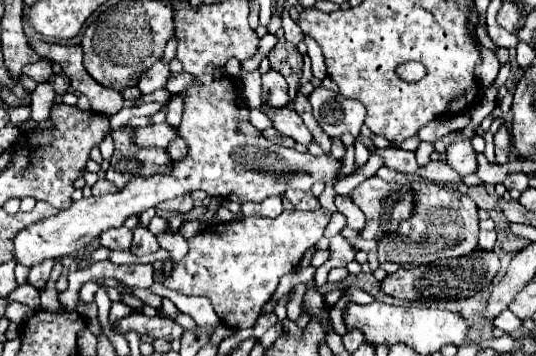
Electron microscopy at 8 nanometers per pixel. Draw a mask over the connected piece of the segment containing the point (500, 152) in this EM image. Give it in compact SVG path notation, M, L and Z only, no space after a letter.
M501 127L495 133L495 157L499 165L507 163L507 153L509 153L509 135L507 135L507 129Z

